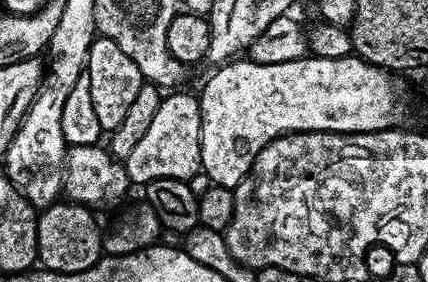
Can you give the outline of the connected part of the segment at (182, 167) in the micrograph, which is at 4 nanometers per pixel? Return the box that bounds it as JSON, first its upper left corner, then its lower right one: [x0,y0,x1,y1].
[123,92,202,184]

